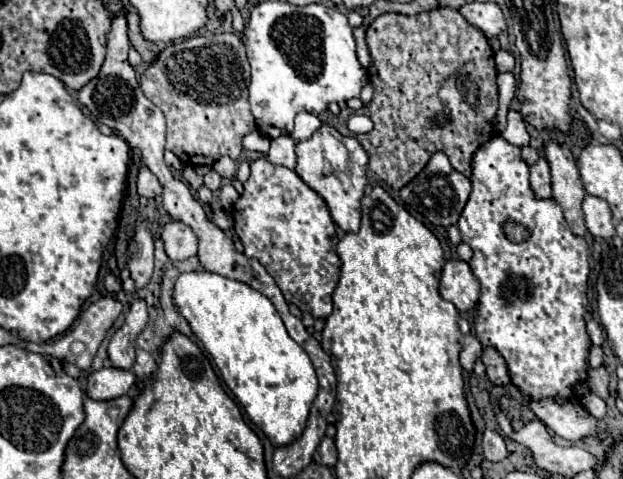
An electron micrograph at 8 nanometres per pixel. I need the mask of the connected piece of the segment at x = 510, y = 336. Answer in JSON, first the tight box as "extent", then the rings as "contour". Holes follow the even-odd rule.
{"extent":[458,137,590,399],"contour":[[[494,137],[484,143],[472,159],[472,193],[460,215],[458,229],[462,241],[474,251],[470,261],[474,277],[480,281],[480,299],[474,317],[476,337],[482,345],[498,349],[506,359],[512,383],[528,397],[556,397],[572,399],[572,385],[586,379],[590,339],[586,333],[584,313],[588,307],[586,283],[588,283],[588,243],[574,235],[562,215],[560,205],[554,199],[538,201],[528,183],[528,165],[520,157],[520,149],[506,143],[502,137]],[[504,221],[516,221],[532,231],[526,243],[510,243],[502,233]]]}

